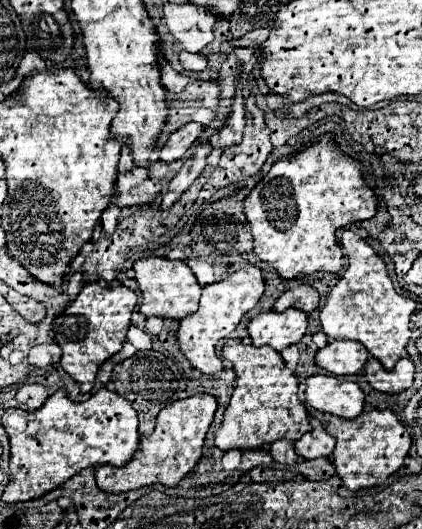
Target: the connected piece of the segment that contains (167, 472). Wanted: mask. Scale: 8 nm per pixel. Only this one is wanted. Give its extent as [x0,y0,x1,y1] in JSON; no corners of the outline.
[97,394,217,494]

